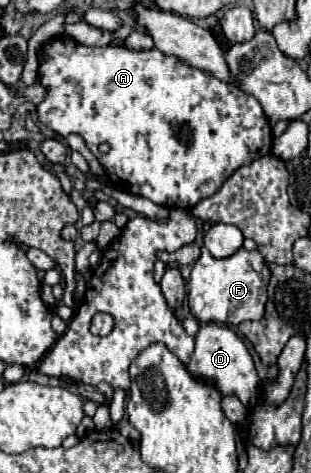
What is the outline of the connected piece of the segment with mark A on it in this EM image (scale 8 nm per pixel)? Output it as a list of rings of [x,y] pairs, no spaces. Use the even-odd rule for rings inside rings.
[[[55,36],[39,52],[39,82],[47,86],[47,96],[37,106],[37,114],[47,128],[61,136],[71,132],[83,136],[117,190],[145,196],[169,210],[193,208],[203,198],[215,194],[235,170],[271,152],[271,126],[251,94],[199,68],[191,68],[175,56],[165,56],[157,48],[89,48],[69,36]],[[101,142],[111,146],[107,154],[99,152],[97,146]]]

